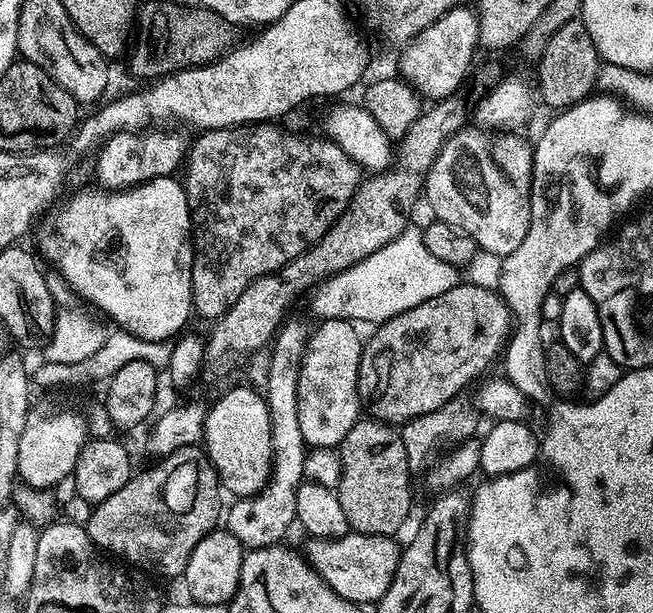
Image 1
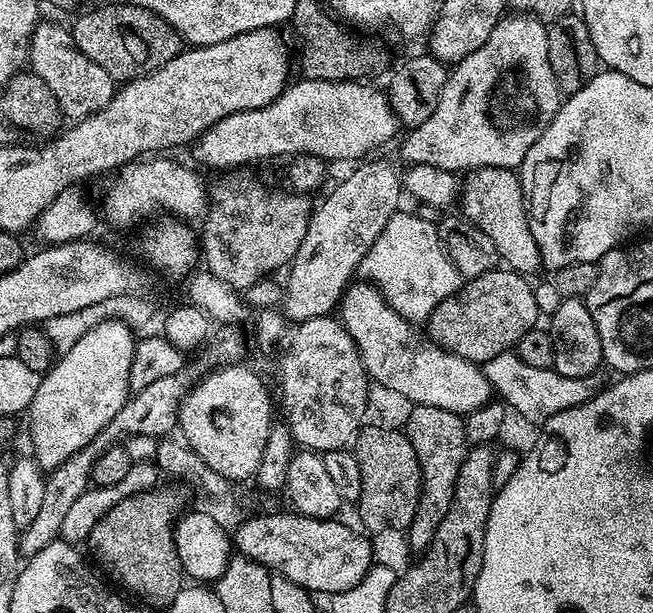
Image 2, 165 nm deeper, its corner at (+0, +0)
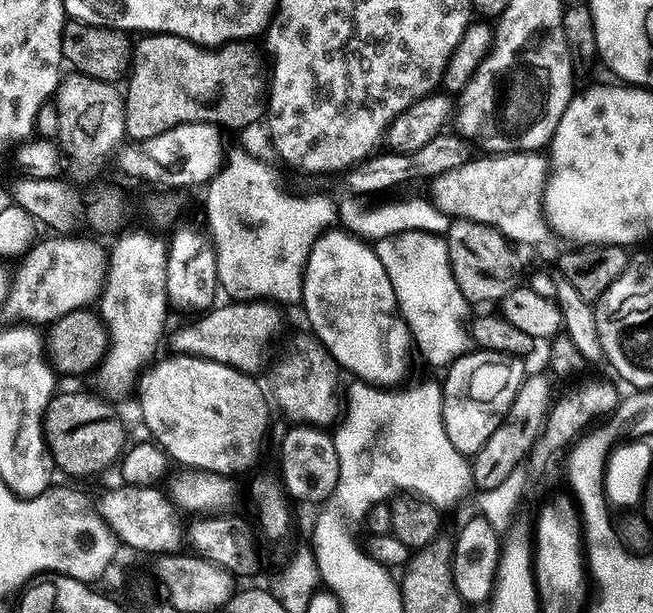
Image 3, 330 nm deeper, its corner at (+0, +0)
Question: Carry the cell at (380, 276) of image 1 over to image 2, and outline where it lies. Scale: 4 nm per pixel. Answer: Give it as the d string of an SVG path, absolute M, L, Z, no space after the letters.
M397 210L386 222L382 234L378 234L374 246L370 246L370 250L362 258L358 272L365 281L370 282L382 294L384 303L395 310L402 319L409 322L417 322L416 320L424 322L447 296L454 295L462 287L462 278L440 245L436 224L433 221L423 220L412 212L404 211Z

